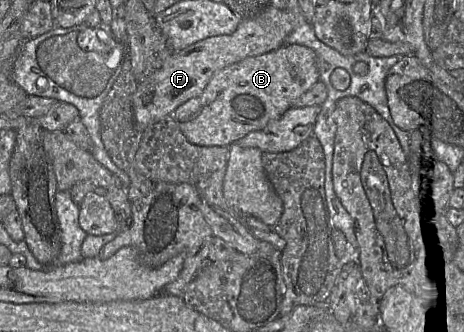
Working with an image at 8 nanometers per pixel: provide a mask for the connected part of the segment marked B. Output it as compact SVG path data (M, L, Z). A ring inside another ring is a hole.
M284 44L273 51L247 57L217 71L203 92L180 105L173 117L190 143L204 147L230 146L249 132L262 130L270 121L279 118L318 80L314 51L299 44Z

